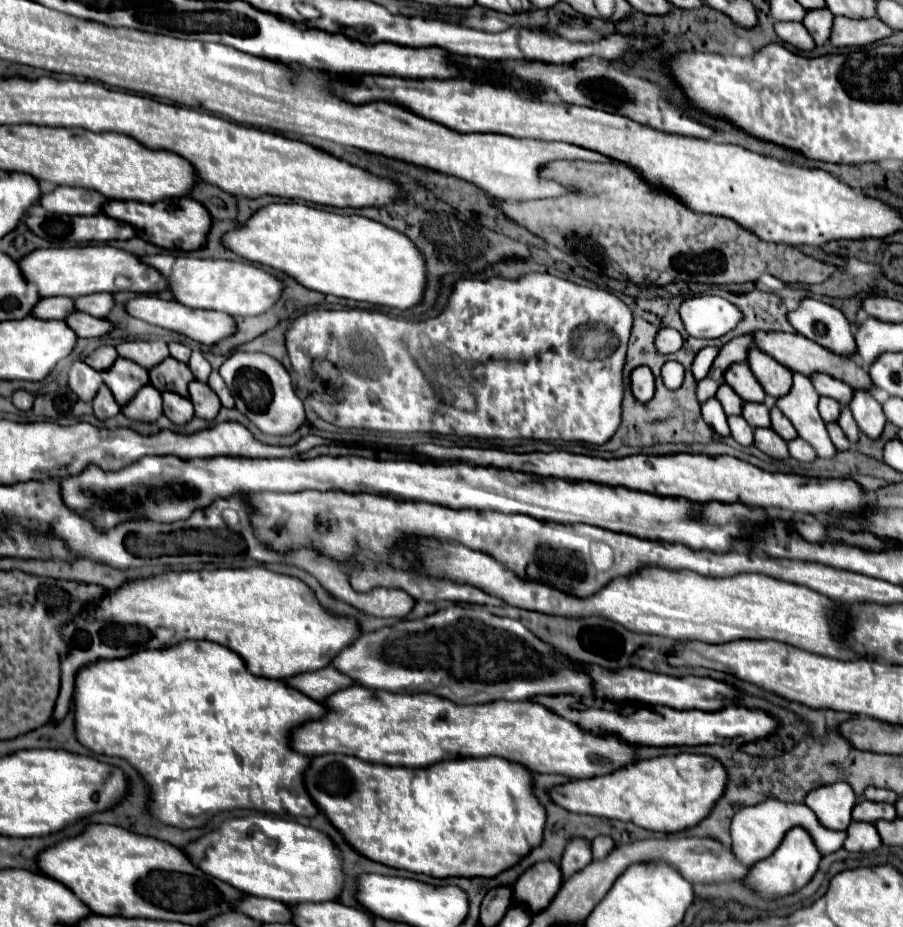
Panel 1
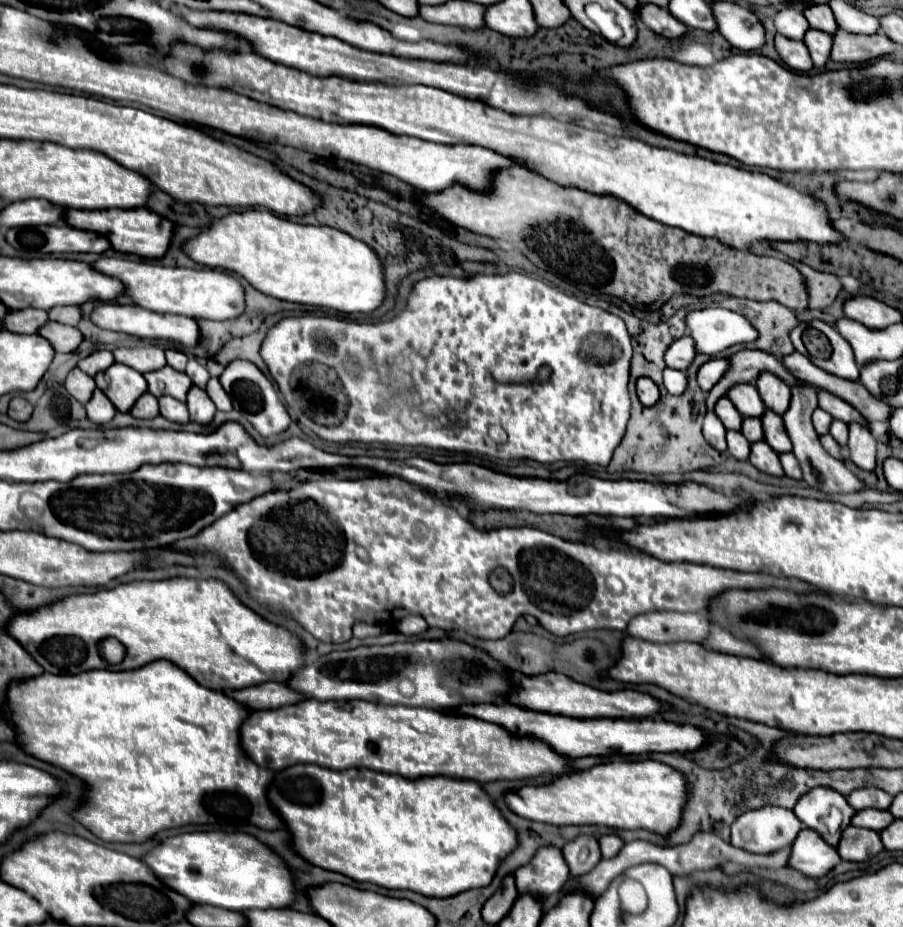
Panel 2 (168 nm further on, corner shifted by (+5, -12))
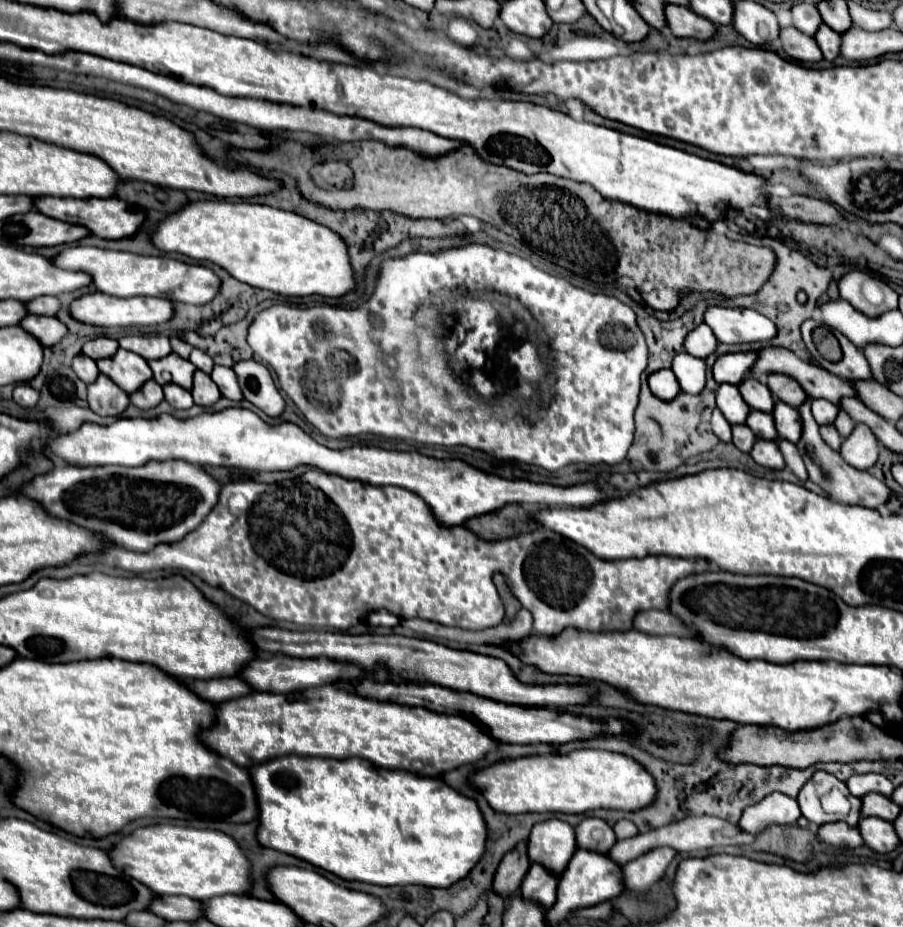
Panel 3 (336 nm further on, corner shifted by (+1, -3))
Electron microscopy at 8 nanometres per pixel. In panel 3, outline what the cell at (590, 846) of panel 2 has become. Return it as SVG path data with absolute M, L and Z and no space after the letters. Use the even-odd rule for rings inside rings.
M597 817L583 819L575 827L575 837L577 837L577 847L579 849L587 849L587 851L601 853L601 855L605 855L613 847L613 843L617 841L613 829Z

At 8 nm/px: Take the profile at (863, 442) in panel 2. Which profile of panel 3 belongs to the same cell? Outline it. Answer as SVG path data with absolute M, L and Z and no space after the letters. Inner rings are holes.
M859 423L853 429L853 433L843 441L839 453L855 469L869 469L877 463L877 455L879 455L877 445L879 441L873 435L873 431L867 425Z

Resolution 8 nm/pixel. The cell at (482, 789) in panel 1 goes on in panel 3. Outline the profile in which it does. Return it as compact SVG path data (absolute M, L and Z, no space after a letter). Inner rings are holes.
M285 755L249 771L259 793L257 841L263 847L305 859L347 881L451 887L451 883L465 879L485 853L487 823L477 801L455 791L439 777L383 769L359 757L337 761L299 755Z

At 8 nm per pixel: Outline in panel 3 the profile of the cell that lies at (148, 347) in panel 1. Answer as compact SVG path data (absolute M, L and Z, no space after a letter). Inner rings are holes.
M153 335L153 337L121 337L119 345L127 351L133 351L137 355L141 355L143 359L151 361L151 359L161 359L165 355L171 353L171 345L169 339L165 335Z

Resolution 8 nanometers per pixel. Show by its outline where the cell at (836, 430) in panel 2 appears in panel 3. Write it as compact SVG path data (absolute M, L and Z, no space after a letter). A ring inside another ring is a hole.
M839 411L839 415L837 415L837 419L835 419L833 425L835 425L837 431L841 433L841 437L847 437L847 435L851 435L851 431L853 431L853 427L855 427L855 421L853 421L845 411Z

